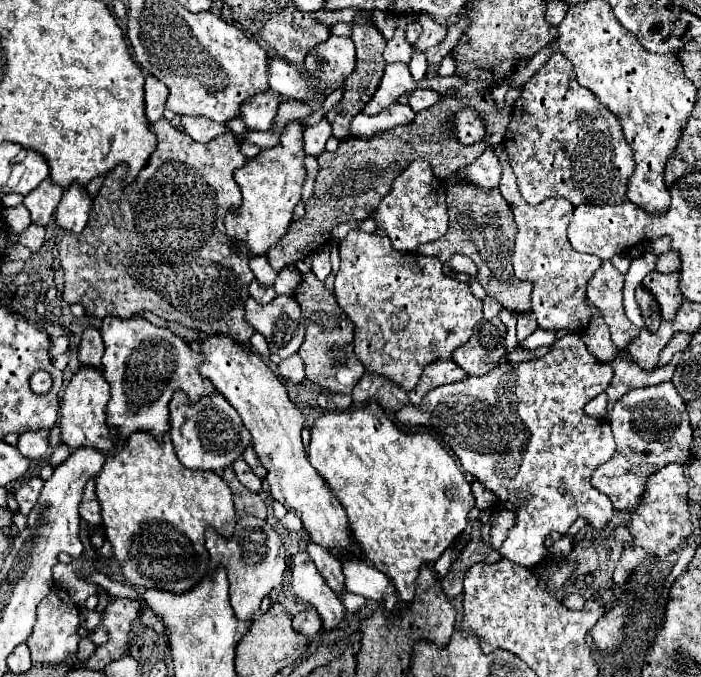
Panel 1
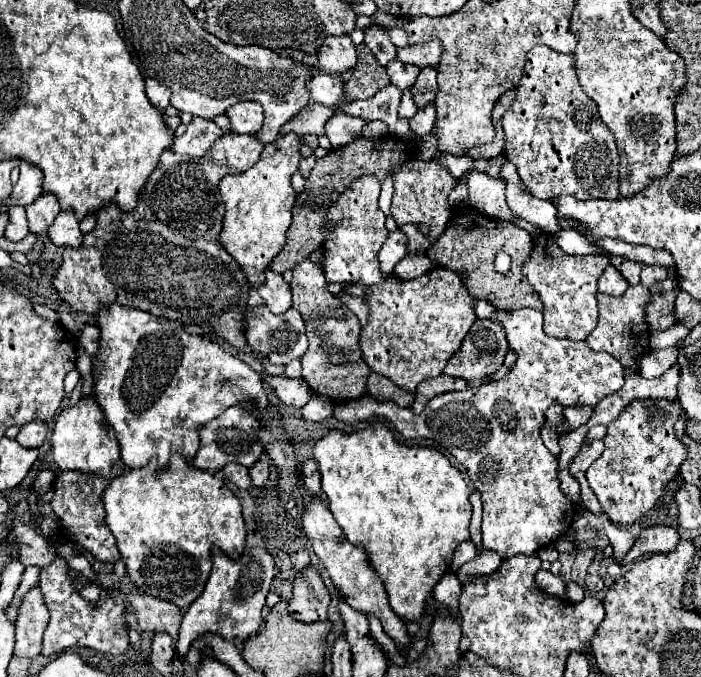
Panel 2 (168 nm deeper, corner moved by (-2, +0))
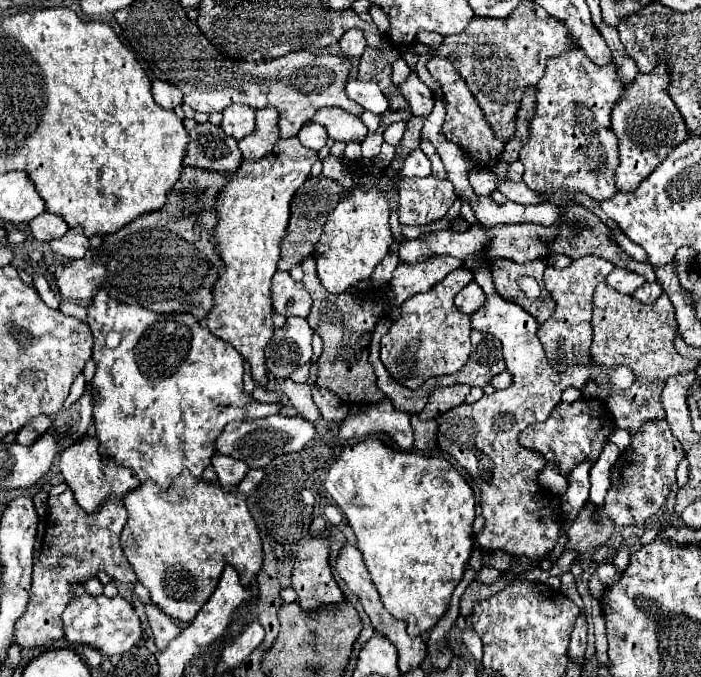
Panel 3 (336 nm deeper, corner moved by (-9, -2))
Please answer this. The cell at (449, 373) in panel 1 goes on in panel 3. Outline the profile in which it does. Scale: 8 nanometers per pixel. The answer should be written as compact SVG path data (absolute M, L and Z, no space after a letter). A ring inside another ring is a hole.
M451 385L451 387L437 387L431 395L429 395L429 401L427 401L427 407L419 413L419 419L421 421L427 421L427 419L433 419L437 417L439 413L445 413L457 405L461 405L467 397L471 387L467 385Z

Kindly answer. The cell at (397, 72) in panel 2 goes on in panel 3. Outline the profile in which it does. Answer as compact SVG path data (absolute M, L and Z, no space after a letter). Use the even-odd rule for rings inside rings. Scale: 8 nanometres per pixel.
M411 73L407 77L407 81L399 87L399 91L407 99L413 115L427 117L431 113L431 109L433 109L433 95L431 95L429 87L415 73Z

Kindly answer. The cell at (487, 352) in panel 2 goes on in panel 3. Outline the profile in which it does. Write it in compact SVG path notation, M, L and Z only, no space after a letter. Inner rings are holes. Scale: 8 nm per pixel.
M473 331L471 343L473 343L471 357L463 365L463 369L457 371L457 373L451 373L451 375L437 377L435 379L437 385L449 387L449 385L455 385L455 383L463 383L463 385L471 385L471 387L473 385L485 387L485 385L489 385L489 381L497 373L501 373L505 369L499 339L495 339L493 335L487 335L487 333Z

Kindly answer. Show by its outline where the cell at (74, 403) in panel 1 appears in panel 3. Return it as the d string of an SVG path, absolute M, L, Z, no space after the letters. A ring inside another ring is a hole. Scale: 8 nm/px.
M81 439L79 443L75 443L73 447L67 447L61 457L59 457L59 467L61 473L65 477L65 483L71 487L73 497L77 501L77 505L87 513L93 515L95 511L99 511L99 507L109 499L109 497L123 497L127 491L133 491L135 487L141 485L139 479L135 479L135 473L131 469L125 467L117 467L113 461L103 461L101 453L99 453L99 443L97 439Z

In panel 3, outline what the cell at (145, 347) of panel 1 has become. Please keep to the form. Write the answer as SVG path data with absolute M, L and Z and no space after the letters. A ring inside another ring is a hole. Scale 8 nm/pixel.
M99 289L89 303L87 323L95 337L95 377L89 387L97 439L101 445L99 451L103 453L103 459L133 469L141 483L151 479L167 491L183 469L201 477L215 453L215 439L227 423L277 415L281 409L281 403L263 405L243 393L243 357L233 345L207 331L193 315L159 315L143 307L119 303L117 299L111 299L107 291Z

